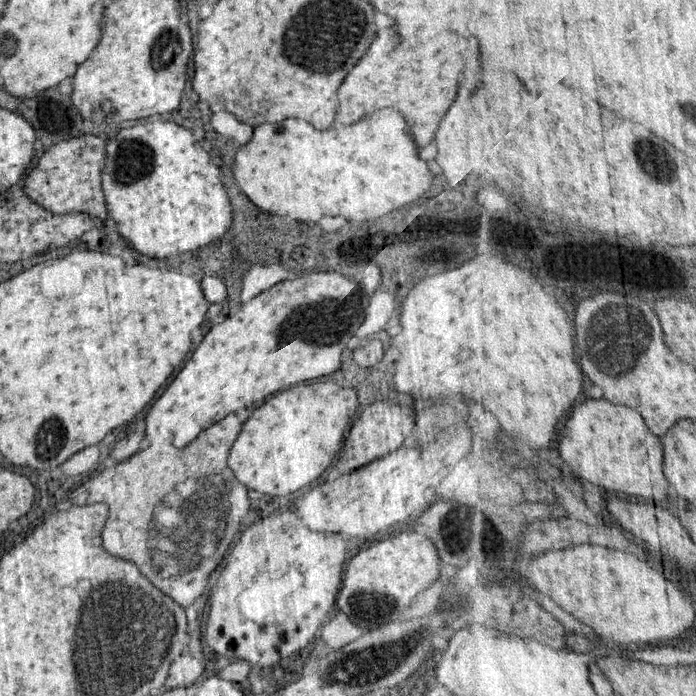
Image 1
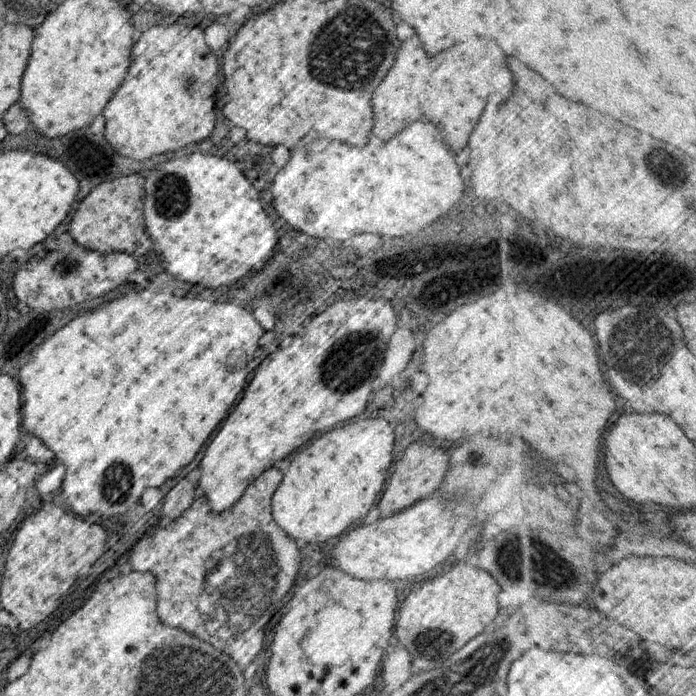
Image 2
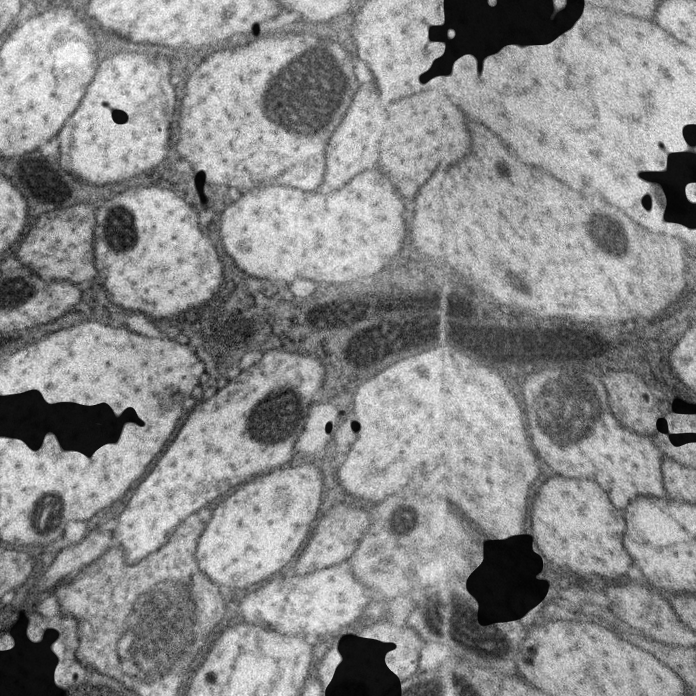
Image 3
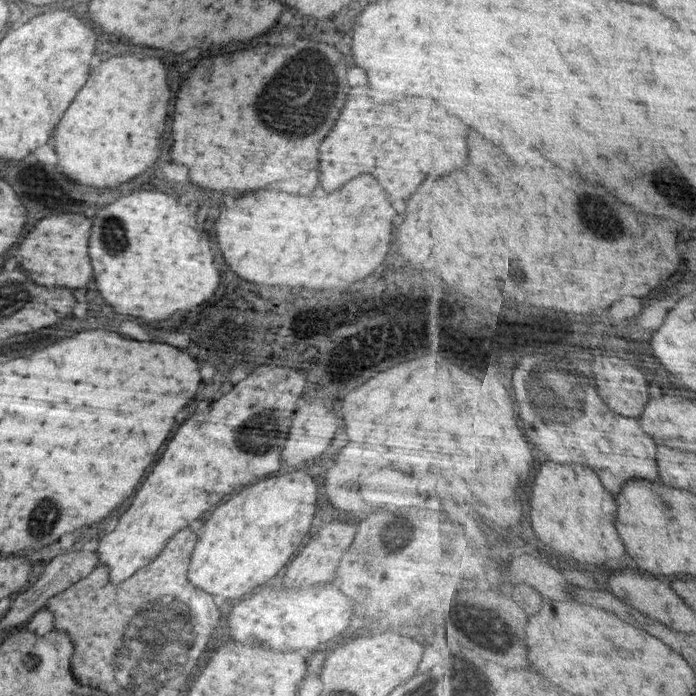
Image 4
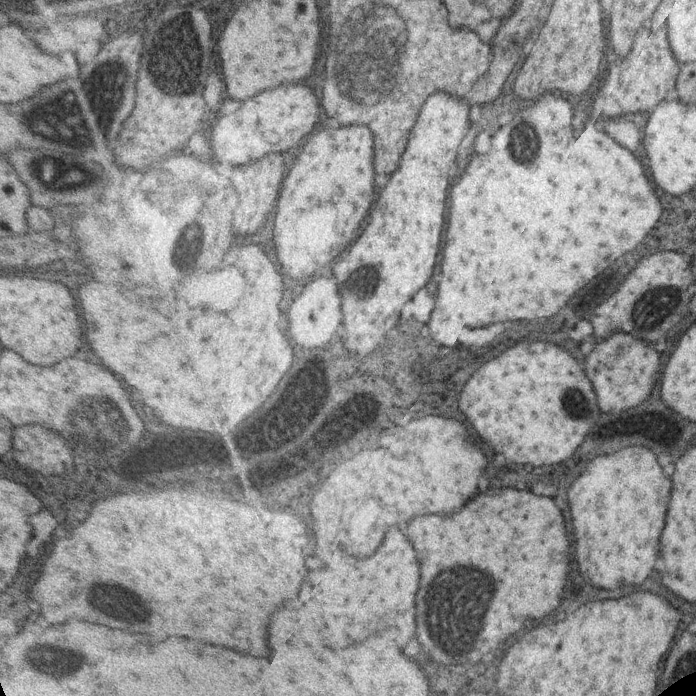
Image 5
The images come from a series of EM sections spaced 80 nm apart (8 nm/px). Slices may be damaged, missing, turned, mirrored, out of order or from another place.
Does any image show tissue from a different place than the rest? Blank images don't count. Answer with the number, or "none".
none

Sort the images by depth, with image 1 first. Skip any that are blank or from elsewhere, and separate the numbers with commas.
1, 2, 3, 4, 5

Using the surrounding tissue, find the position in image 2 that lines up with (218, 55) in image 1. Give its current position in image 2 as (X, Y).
(241, 86)

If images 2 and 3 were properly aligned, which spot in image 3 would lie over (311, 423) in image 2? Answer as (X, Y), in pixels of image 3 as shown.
(240, 466)

